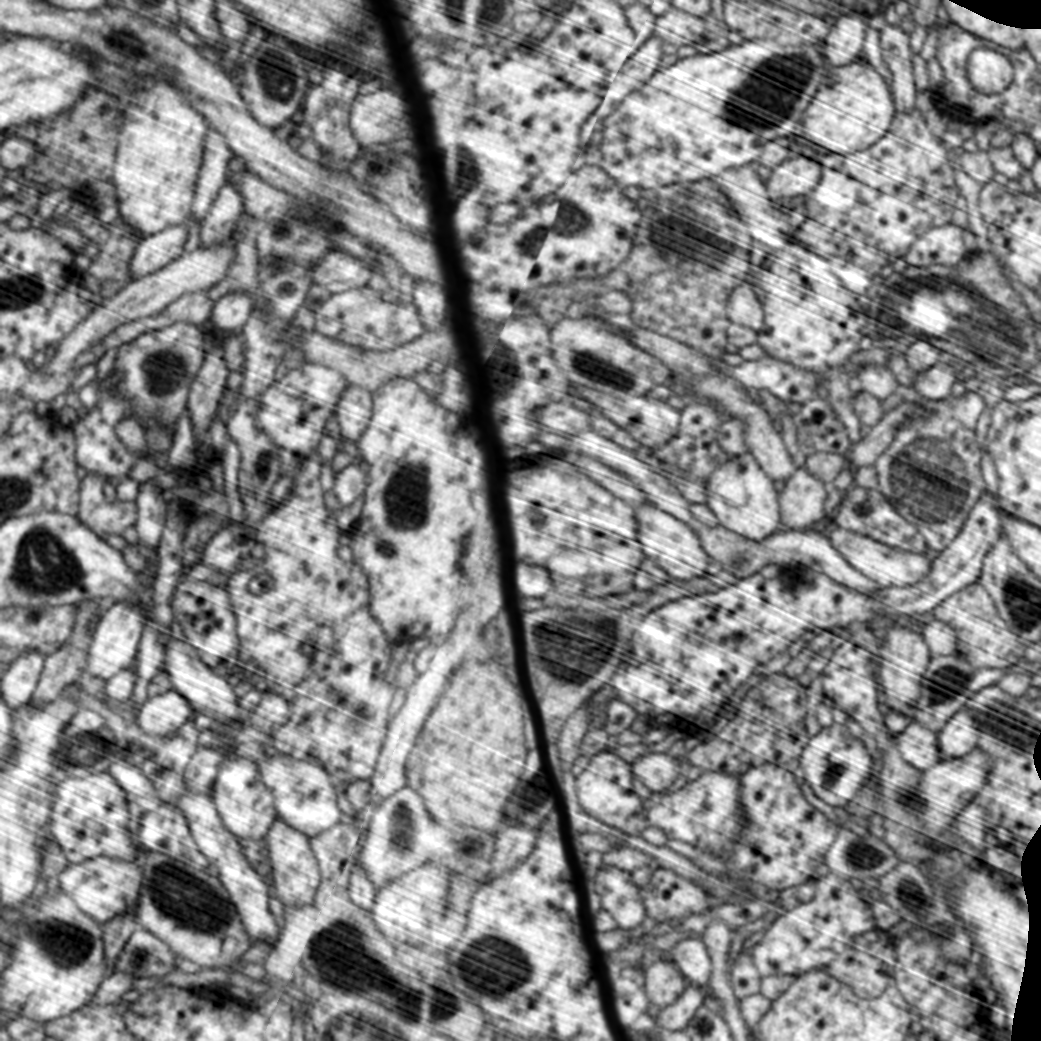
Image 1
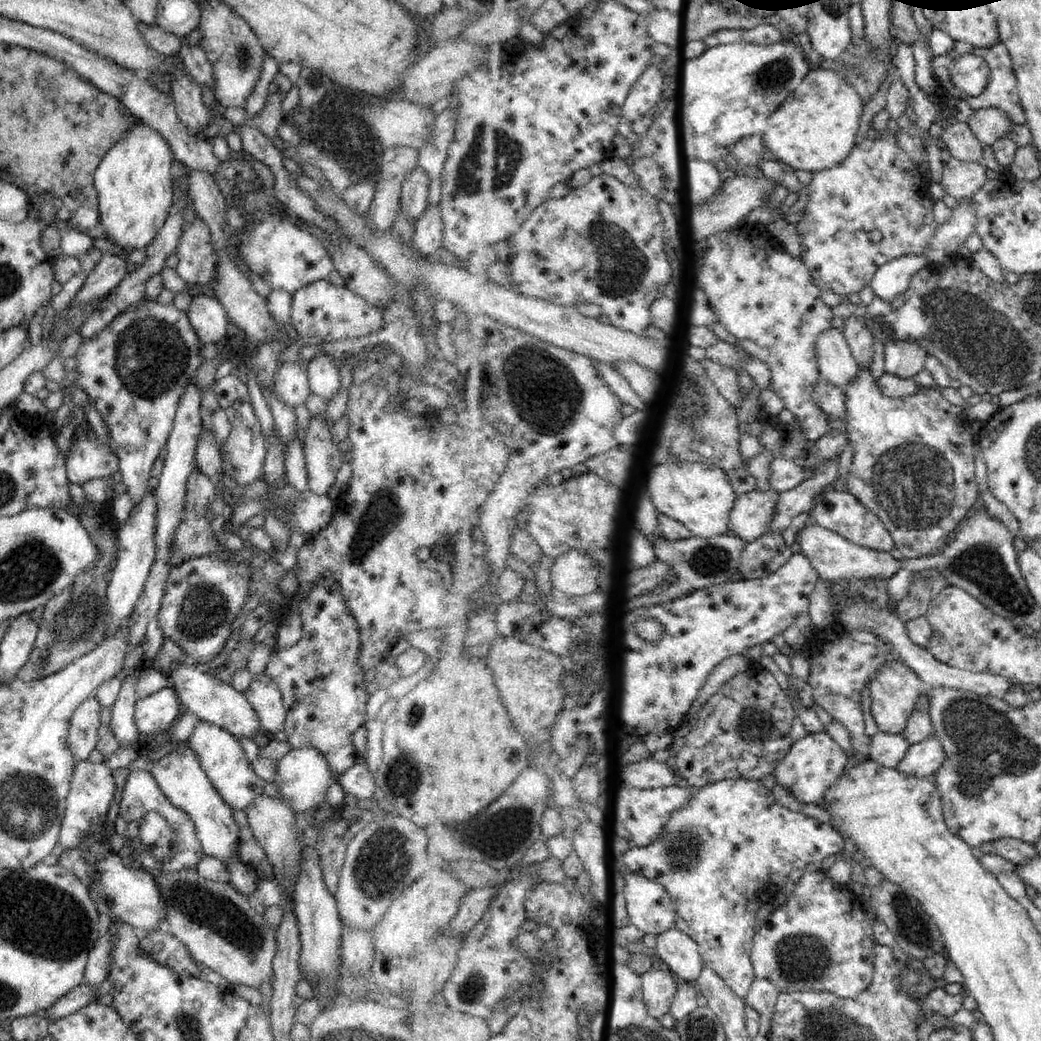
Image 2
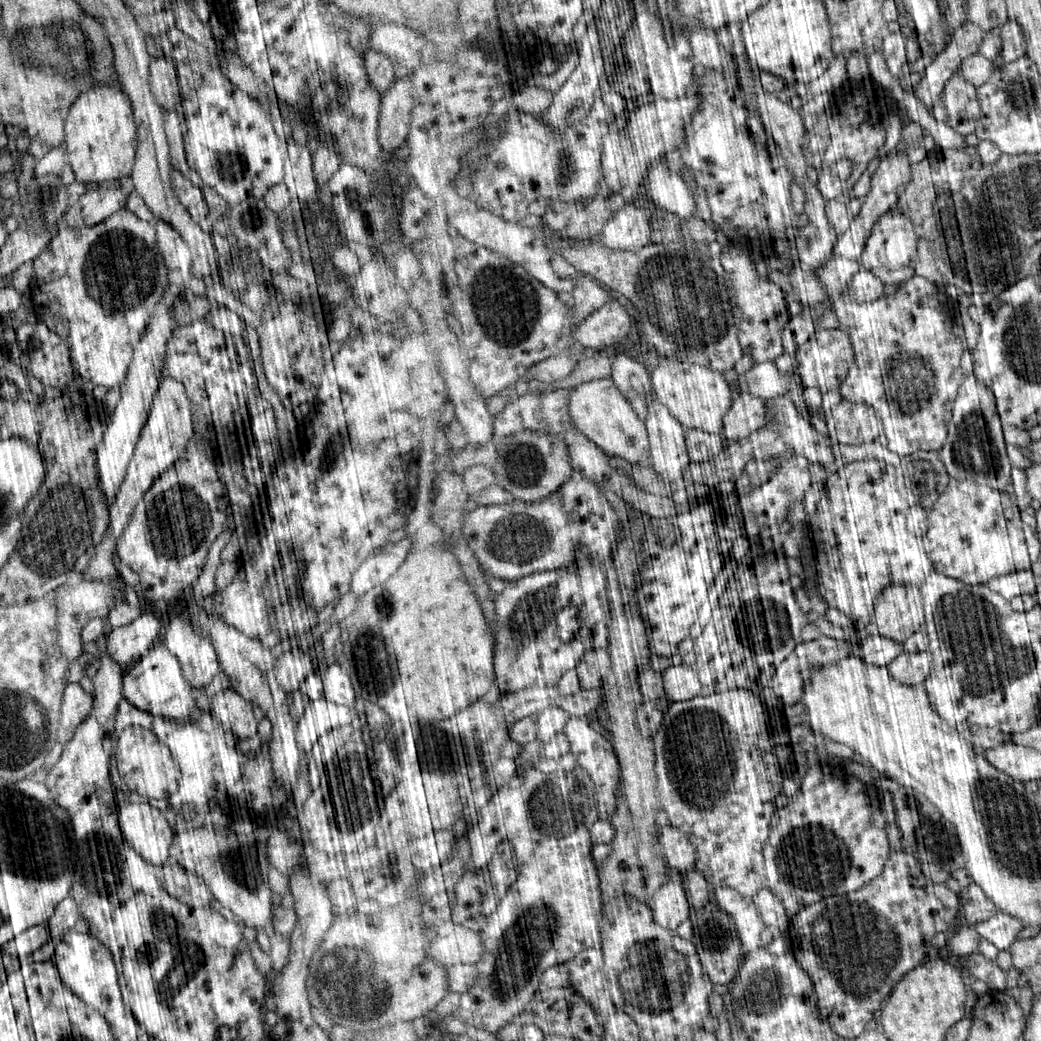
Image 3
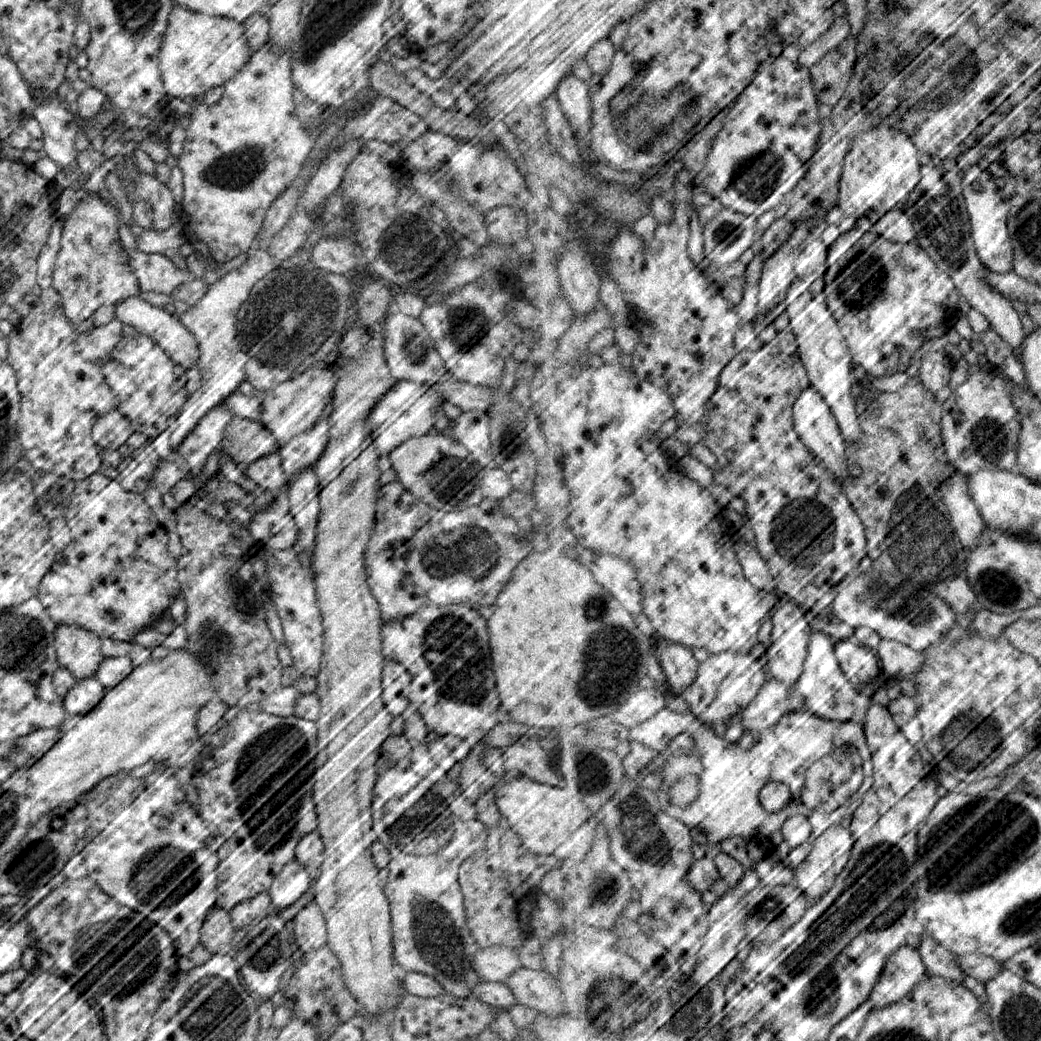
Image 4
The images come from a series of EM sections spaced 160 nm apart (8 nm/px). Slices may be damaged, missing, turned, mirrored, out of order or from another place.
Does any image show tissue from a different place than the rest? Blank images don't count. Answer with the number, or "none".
none

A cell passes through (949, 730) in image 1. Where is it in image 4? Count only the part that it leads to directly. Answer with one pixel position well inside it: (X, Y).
(79, 699)

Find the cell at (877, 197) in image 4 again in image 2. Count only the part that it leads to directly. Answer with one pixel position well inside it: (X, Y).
(134, 181)

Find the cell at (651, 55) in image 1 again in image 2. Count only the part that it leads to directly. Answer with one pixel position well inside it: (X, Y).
(648, 95)

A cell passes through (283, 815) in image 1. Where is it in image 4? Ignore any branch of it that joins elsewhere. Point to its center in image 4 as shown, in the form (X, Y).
(678, 660)

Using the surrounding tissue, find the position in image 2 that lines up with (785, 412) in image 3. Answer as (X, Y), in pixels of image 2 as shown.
(783, 510)

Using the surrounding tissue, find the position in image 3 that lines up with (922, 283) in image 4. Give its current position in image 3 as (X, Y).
(55, 269)

